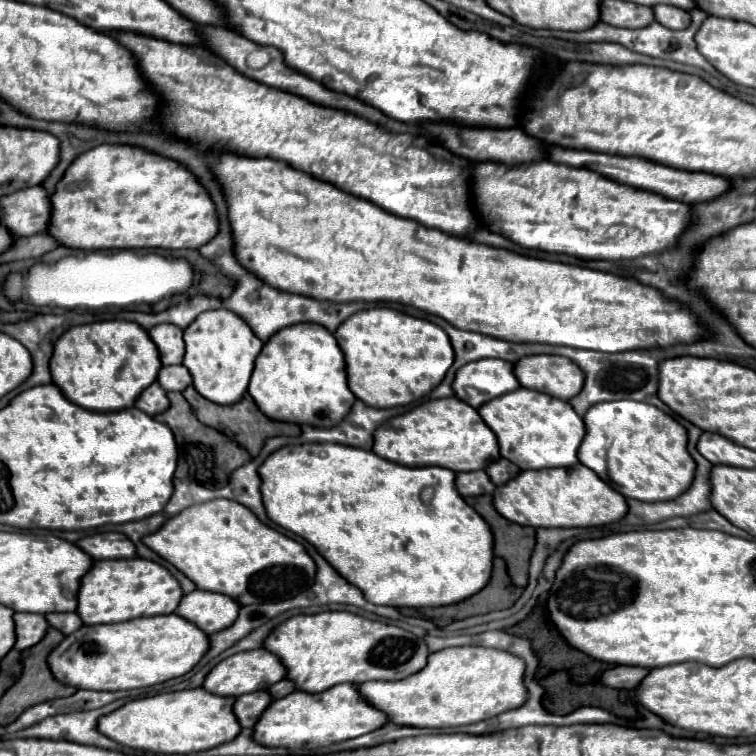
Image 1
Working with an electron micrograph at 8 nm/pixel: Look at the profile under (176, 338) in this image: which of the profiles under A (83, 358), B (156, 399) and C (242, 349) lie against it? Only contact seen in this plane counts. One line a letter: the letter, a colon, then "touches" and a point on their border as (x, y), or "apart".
A: touches (155, 346)
B: apart
C: touches (183, 345)

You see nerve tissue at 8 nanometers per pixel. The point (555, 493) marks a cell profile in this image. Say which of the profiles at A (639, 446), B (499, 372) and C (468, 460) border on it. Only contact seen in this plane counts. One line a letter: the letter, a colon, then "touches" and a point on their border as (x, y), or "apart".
A: touches (604, 479)
B: apart
C: apart

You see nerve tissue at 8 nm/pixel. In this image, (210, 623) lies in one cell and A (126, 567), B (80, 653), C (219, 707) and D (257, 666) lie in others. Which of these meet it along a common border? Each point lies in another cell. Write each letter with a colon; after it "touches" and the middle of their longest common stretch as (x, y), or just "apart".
A: touches (178, 603)
B: touches (192, 623)
C: apart
D: apart

